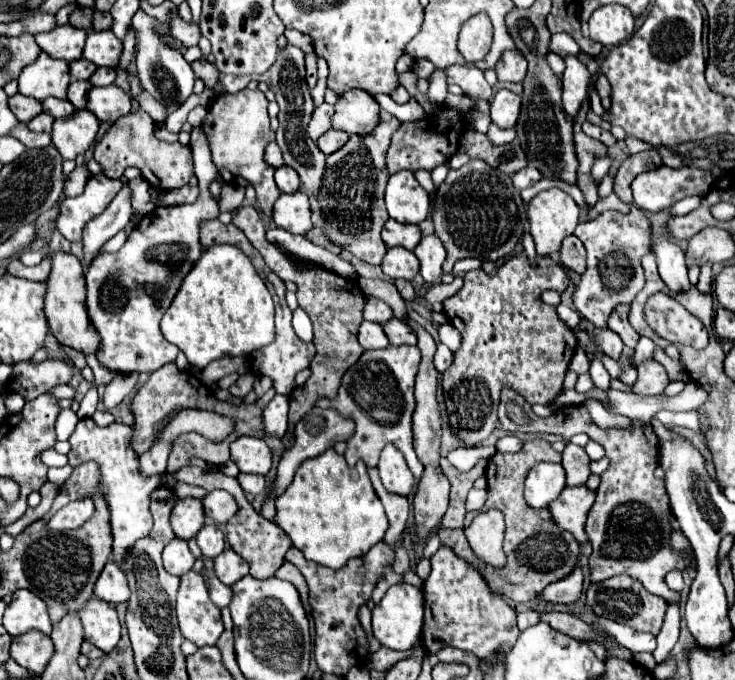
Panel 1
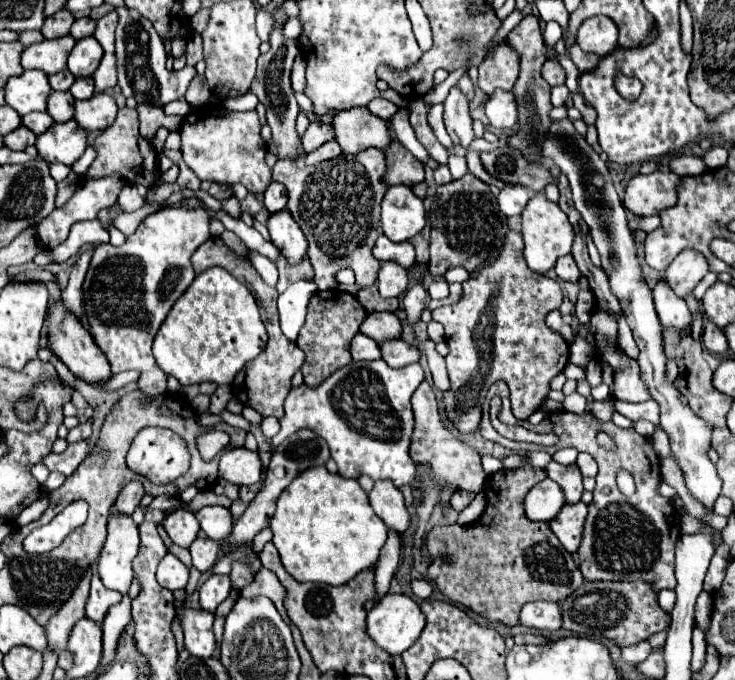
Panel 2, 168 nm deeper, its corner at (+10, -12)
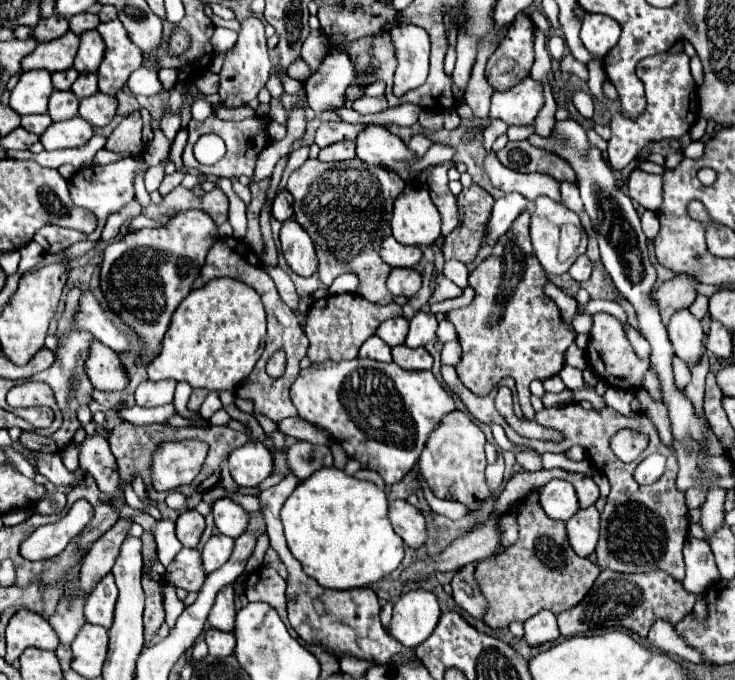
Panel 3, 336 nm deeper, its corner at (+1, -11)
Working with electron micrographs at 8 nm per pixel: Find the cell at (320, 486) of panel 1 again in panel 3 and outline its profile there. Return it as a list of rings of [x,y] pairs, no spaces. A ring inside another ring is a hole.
[[[325,467],[323,471],[315,471],[315,475],[311,475],[307,481],[299,483],[297,489],[289,495],[289,499],[283,503],[283,509],[281,509],[281,521],[283,521],[283,527],[285,527],[285,539],[287,539],[287,545],[289,545],[289,551],[293,553],[293,557],[301,563],[303,571],[313,577],[319,585],[323,587],[329,587],[329,589],[353,589],[353,587],[365,587],[373,581],[379,581],[383,579],[385,575],[389,575],[393,569],[399,567],[401,559],[403,559],[403,539],[393,531],[389,519],[387,519],[387,495],[377,489],[375,483],[371,481],[361,481],[361,479],[355,479],[355,477],[349,477],[345,475],[341,469],[337,467]]]

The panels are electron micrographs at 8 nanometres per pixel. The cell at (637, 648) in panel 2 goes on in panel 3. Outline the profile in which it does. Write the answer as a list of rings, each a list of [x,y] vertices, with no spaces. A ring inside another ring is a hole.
[[[655,621],[653,627],[649,629],[649,635],[647,635],[647,641],[651,643],[651,647],[655,647],[657,651],[661,653],[675,653],[691,663],[701,663],[701,653],[697,653],[695,649],[687,647],[685,641],[675,633],[675,627],[667,621]]]

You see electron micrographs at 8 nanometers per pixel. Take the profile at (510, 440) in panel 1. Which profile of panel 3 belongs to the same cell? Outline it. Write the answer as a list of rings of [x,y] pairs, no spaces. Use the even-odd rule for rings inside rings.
[[[517,453],[517,463],[527,471],[539,471],[541,459],[535,453]]]

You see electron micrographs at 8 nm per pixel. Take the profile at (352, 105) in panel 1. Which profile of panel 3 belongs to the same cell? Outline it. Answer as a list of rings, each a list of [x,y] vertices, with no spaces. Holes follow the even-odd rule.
[[[367,125],[355,139],[355,145],[357,145],[357,157],[369,165],[379,165],[379,167],[385,167],[385,169],[391,169],[391,171],[397,171],[403,179],[407,179],[407,175],[417,175],[421,173],[423,169],[427,169],[429,165],[439,165],[439,163],[447,163],[453,159],[455,151],[451,147],[445,147],[445,145],[433,145],[421,159],[417,159],[409,149],[407,145],[397,137],[393,135],[387,127],[381,127],[381,125]]]

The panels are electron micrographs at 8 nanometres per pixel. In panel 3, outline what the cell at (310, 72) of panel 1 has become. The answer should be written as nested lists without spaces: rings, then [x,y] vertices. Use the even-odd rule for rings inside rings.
[[[299,59],[299,61],[295,61],[295,63],[287,69],[287,75],[293,77],[293,79],[297,79],[297,81],[305,81],[305,79],[311,75],[311,69],[309,69],[309,65],[307,65],[303,59]]]

